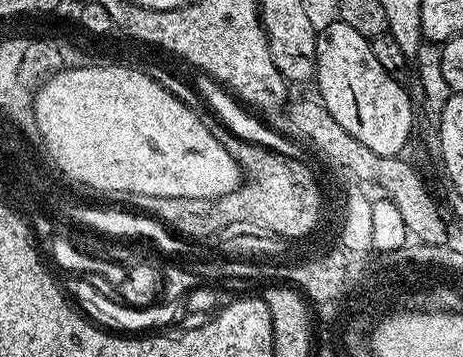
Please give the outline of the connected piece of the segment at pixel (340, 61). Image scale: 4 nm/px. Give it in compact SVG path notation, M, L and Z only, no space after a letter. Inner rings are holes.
M340 20L320 31L316 39L314 85L320 88L318 97L324 109L330 111L338 127L350 131L350 135L354 135L358 143L363 143L365 147L370 147L370 151L383 157L398 157L405 152L403 149L407 147L408 140L412 137L412 101L408 98L407 91L400 86L403 84L397 78L390 76L386 67L378 63L378 59L374 59L372 42L369 38L358 35L354 27L346 27L346 23Z

